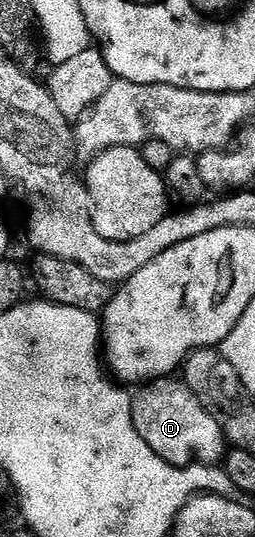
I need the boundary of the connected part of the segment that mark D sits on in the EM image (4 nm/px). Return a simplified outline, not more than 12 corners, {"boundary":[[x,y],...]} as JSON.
{"boundary":[[178,376],[131,402],[137,435],[164,466],[216,465],[217,419]]}

